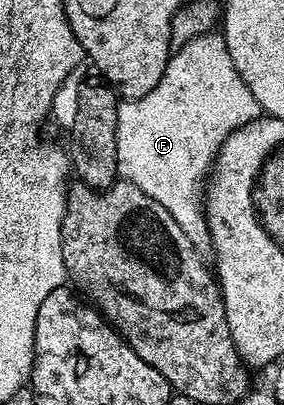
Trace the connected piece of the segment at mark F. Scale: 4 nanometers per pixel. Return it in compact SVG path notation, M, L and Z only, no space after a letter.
M210 33L195 37L170 54L163 77L159 77L159 85L155 85L147 97L118 102L117 170L120 178L143 189L151 201L159 201L159 205L163 205L163 209L175 217L179 229L187 233L193 246L204 248L209 243L209 229L203 218L197 186L200 183L202 186L203 180L210 174L213 161L229 134L261 114L261 107L251 89L247 89L243 77L239 77L239 69L235 69L235 61L231 61L231 53L227 53L224 34Z

